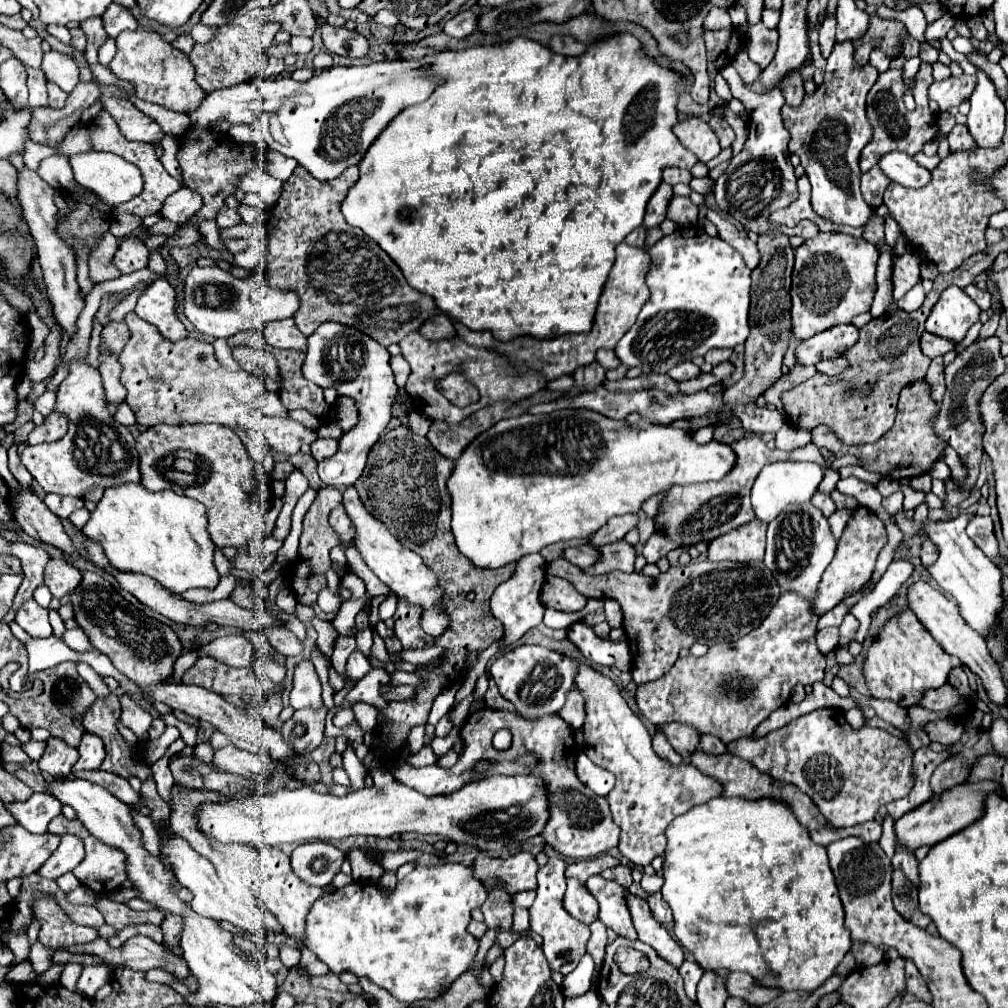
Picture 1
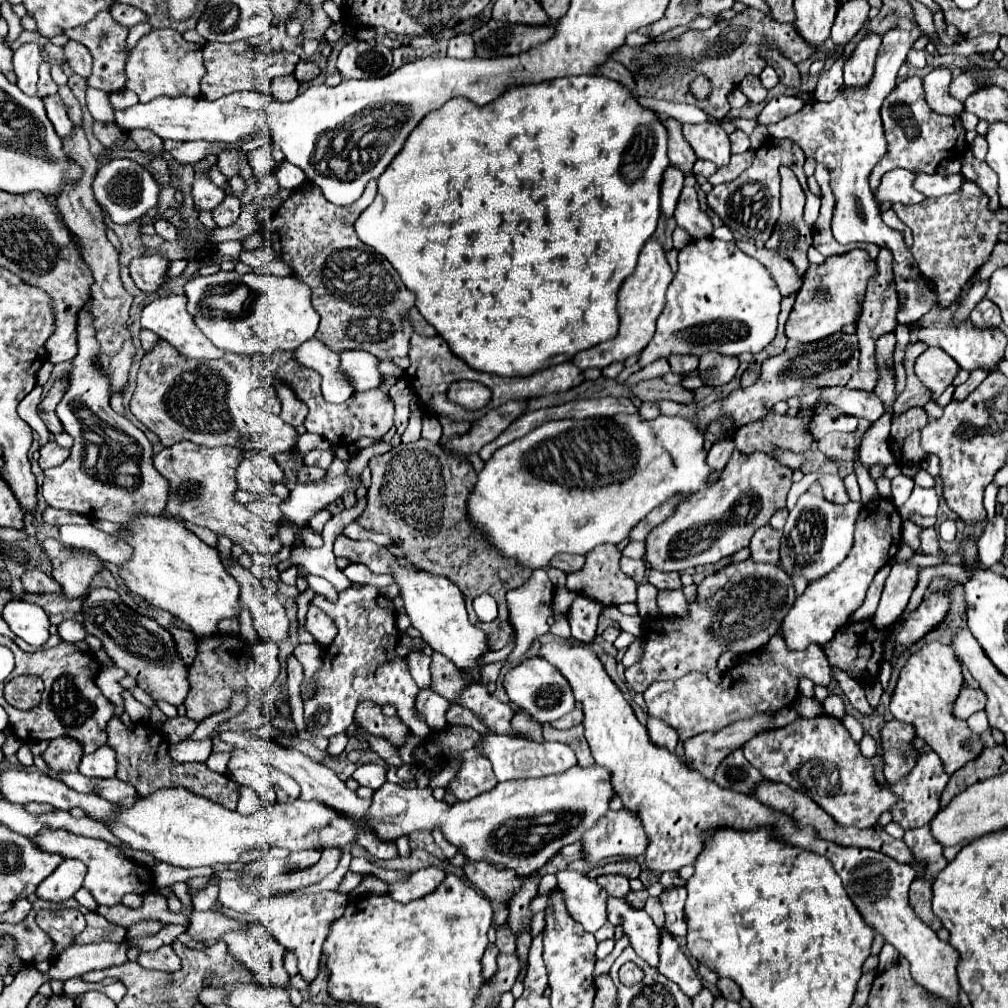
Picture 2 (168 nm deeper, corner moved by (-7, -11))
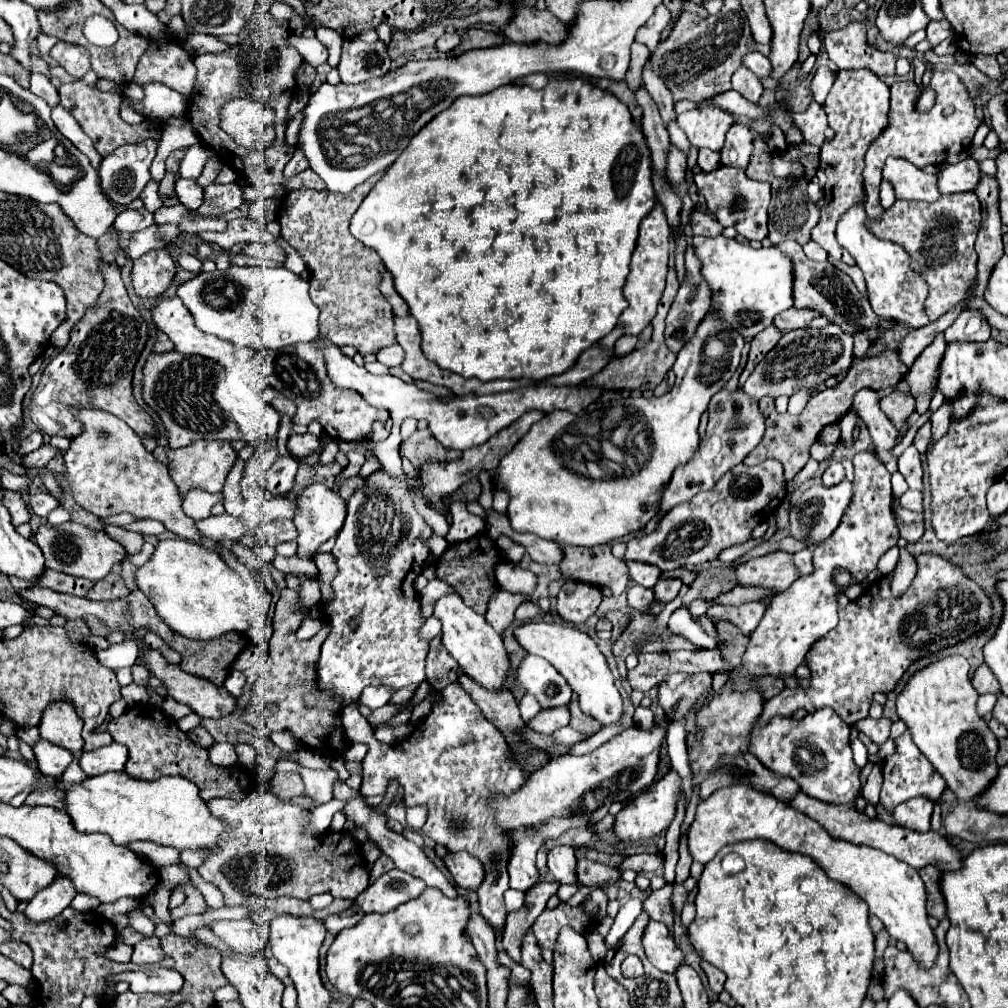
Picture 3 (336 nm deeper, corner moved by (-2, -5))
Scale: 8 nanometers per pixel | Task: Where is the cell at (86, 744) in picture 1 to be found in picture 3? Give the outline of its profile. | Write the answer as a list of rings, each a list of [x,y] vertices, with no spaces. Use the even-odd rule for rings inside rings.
[[[108,744],[92,752],[82,752],[80,768],[86,772],[86,776],[98,776],[106,772],[122,772],[124,764],[128,760],[128,750],[122,744]]]

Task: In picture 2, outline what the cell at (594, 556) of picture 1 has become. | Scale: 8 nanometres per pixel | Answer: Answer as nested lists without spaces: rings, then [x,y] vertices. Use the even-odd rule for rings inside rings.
[[[557,554],[551,562],[549,562],[549,566],[553,566],[553,568],[559,568],[559,570],[563,570],[563,572],[575,572],[575,570],[581,570],[583,568],[583,564],[585,564],[585,556],[577,556],[577,554]]]

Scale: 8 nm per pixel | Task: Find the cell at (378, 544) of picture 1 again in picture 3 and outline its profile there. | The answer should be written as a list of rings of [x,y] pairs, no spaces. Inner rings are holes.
[[[444,594],[442,598],[434,600],[434,618],[442,624],[442,644],[448,654],[458,662],[460,670],[474,678],[478,684],[490,690],[500,690],[504,676],[508,672],[508,656],[502,644],[502,638],[494,632],[494,628],[486,622],[484,616],[476,614],[468,608],[458,594]]]

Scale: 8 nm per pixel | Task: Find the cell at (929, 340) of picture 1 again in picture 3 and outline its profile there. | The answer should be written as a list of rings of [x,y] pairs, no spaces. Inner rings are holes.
[[[936,336],[930,346],[922,350],[922,356],[914,360],[914,364],[908,368],[908,374],[904,376],[904,382],[910,386],[914,398],[916,398],[916,412],[924,414],[930,406],[930,400],[936,392],[938,382],[938,368],[944,356],[944,336]]]

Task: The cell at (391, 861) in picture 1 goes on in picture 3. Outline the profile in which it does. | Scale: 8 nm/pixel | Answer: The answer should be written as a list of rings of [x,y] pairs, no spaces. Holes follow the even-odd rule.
[[[322,892],[322,894],[312,896],[312,898],[310,898],[310,904],[312,904],[312,908],[314,908],[314,910],[320,910],[320,908],[330,906],[330,904],[332,904],[332,900],[334,900],[334,896],[332,896],[332,894]]]

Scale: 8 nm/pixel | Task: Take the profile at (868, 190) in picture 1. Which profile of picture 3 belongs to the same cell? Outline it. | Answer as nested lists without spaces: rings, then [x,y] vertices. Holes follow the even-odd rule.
[[[888,158],[882,178],[892,184],[896,198],[902,200],[938,200],[934,174],[926,174],[908,160]]]

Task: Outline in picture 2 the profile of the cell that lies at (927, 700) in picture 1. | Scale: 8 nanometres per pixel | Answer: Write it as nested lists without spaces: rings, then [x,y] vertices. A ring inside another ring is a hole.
[[[965,686],[965,688],[961,690],[955,706],[953,706],[953,714],[955,714],[957,718],[961,718],[961,720],[967,720],[971,714],[975,714],[975,712],[979,712],[979,710],[985,708],[985,704],[987,704],[985,700],[987,700],[987,696],[983,694],[981,688]]]

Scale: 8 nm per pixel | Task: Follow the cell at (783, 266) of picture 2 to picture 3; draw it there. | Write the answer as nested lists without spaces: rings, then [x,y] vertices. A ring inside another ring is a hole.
[[[786,240],[782,244],[776,244],[774,248],[792,260],[792,298],[794,298],[796,308],[818,308],[822,312],[822,316],[826,316],[828,320],[838,324],[844,332],[870,330],[872,342],[876,342],[880,338],[880,334],[876,332],[878,318],[872,312],[868,300],[856,290],[856,286],[848,274],[834,268],[832,264],[810,260],[802,252],[800,244],[794,244],[794,240]]]

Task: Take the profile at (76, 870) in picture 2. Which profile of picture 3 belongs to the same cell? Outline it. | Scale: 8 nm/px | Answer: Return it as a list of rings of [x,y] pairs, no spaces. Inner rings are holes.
[[[58,874],[52,884],[36,892],[36,896],[30,900],[24,912],[30,920],[44,922],[58,916],[66,906],[70,906],[74,896],[76,896],[74,882],[66,874]]]

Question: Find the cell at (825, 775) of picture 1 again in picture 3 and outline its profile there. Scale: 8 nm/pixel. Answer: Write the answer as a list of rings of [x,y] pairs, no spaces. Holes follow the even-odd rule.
[[[820,708],[802,720],[776,716],[750,736],[750,752],[774,774],[790,776],[802,792],[816,800],[854,806],[860,798],[860,768],[852,760],[850,726],[846,726],[832,708]]]

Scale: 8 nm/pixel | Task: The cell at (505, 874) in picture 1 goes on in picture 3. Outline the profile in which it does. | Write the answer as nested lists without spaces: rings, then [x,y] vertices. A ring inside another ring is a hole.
[[[468,852],[448,854],[444,858],[444,864],[450,870],[456,886],[460,886],[460,888],[476,890],[484,882],[482,862],[478,858],[474,858],[474,856],[470,856]]]

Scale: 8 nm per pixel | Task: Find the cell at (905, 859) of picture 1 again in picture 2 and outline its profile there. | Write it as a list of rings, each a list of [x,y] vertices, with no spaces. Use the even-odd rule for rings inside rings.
[[[929,824],[921,826],[921,828],[905,830],[903,840],[907,842],[907,846],[913,852],[913,858],[915,858],[913,866],[925,868],[921,878],[933,880],[939,874],[939,870],[943,870],[947,866],[947,860],[943,858],[943,848],[939,846],[939,842],[935,842]]]

